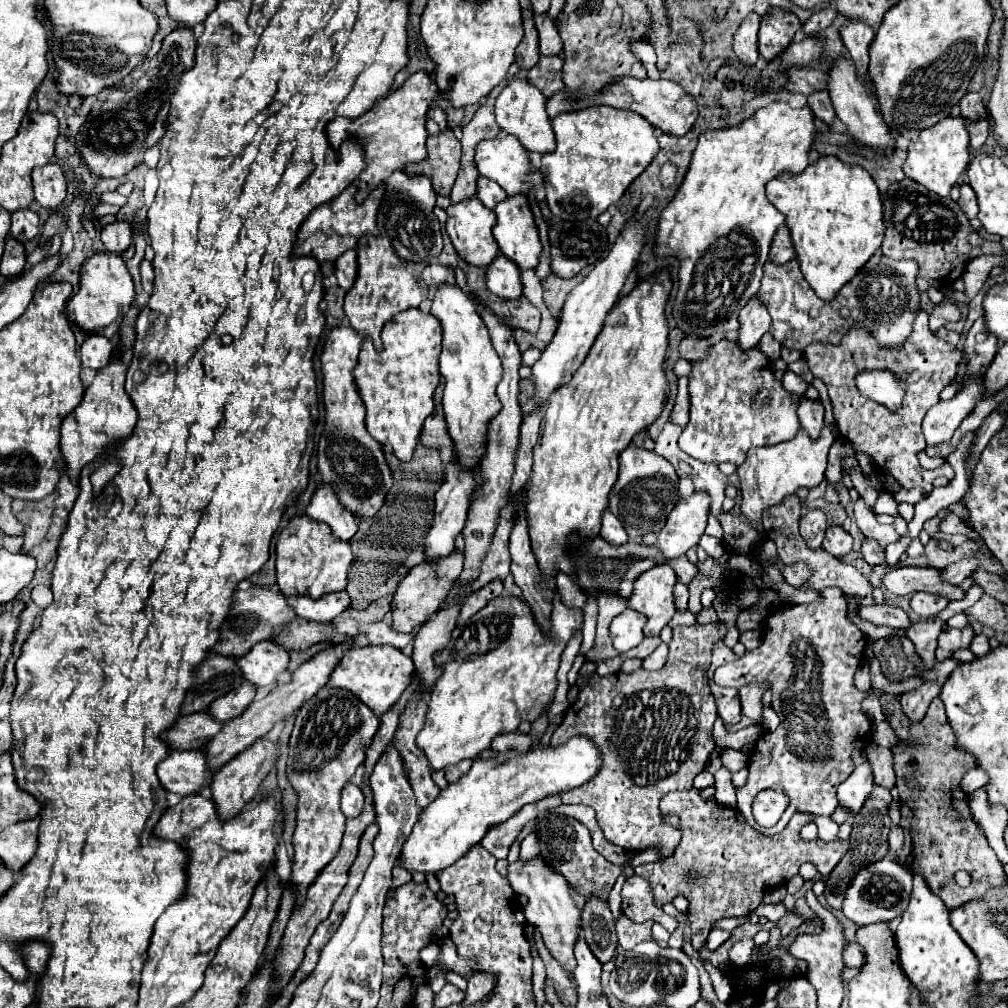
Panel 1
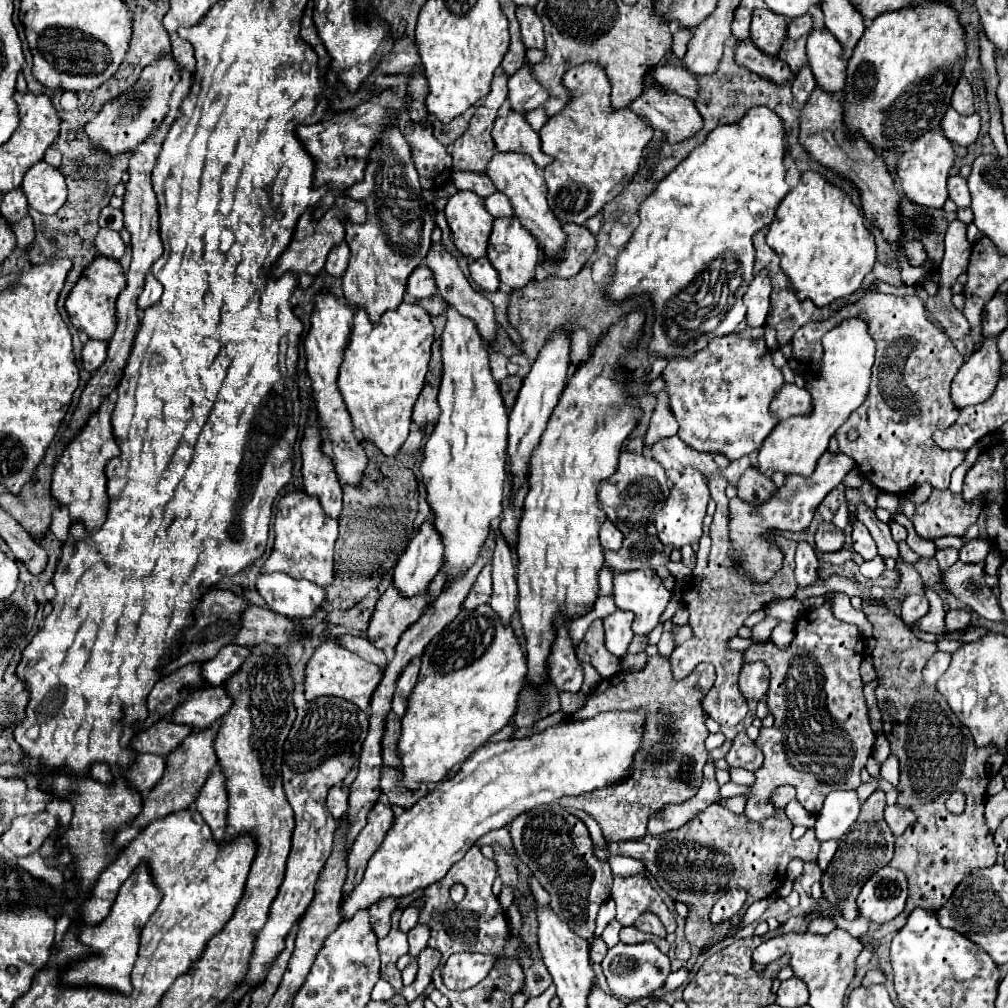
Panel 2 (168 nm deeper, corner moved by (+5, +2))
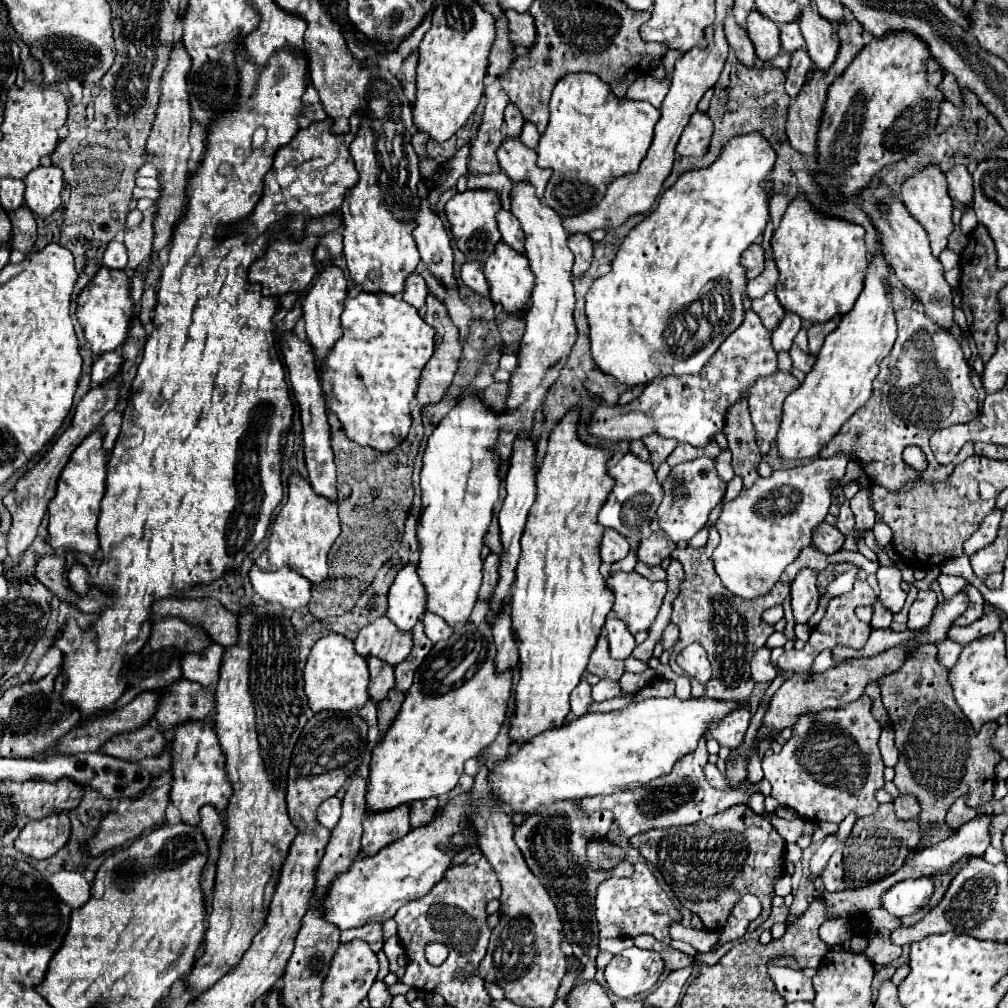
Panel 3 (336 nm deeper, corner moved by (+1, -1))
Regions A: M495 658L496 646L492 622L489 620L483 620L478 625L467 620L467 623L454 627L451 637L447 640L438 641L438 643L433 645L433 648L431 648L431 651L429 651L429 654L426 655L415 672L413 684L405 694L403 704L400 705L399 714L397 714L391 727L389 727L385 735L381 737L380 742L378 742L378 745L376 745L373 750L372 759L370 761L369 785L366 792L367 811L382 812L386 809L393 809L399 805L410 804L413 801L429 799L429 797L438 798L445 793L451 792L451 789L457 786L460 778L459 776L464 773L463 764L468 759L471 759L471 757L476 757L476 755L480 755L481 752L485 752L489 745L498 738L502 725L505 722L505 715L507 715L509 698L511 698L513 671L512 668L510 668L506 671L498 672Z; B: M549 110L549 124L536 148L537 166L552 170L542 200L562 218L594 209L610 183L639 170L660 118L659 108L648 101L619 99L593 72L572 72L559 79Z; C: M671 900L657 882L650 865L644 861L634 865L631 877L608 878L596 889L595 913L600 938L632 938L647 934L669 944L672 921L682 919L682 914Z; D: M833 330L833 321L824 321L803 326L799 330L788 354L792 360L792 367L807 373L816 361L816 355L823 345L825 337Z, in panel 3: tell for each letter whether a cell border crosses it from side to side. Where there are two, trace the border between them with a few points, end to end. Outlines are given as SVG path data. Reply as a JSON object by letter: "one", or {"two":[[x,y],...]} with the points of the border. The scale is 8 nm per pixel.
{"A":"one","B":"one","C":"one","D":{"two":[[808,327],[807,348],[815,356]]}}

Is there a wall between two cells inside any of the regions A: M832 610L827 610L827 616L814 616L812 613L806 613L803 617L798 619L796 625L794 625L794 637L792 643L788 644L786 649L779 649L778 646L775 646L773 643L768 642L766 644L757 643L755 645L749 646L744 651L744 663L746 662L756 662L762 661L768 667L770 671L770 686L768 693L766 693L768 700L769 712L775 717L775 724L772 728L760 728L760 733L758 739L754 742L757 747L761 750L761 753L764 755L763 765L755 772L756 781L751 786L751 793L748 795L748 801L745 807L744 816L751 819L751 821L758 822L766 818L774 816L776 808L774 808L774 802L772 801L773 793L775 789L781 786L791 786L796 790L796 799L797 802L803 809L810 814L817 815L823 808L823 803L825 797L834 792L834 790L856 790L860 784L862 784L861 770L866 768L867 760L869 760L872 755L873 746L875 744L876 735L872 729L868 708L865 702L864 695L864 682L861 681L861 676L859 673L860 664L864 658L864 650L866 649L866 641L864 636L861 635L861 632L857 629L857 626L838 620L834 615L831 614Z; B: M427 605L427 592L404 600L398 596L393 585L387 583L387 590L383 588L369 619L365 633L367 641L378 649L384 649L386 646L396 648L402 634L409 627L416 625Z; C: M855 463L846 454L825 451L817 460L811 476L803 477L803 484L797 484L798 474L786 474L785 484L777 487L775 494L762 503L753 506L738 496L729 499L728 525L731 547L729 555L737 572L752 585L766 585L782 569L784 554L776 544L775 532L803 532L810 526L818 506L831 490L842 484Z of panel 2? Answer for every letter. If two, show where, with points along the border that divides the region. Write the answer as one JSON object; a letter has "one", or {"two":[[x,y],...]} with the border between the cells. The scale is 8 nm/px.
{"A":"one","B":"one","C":"one"}

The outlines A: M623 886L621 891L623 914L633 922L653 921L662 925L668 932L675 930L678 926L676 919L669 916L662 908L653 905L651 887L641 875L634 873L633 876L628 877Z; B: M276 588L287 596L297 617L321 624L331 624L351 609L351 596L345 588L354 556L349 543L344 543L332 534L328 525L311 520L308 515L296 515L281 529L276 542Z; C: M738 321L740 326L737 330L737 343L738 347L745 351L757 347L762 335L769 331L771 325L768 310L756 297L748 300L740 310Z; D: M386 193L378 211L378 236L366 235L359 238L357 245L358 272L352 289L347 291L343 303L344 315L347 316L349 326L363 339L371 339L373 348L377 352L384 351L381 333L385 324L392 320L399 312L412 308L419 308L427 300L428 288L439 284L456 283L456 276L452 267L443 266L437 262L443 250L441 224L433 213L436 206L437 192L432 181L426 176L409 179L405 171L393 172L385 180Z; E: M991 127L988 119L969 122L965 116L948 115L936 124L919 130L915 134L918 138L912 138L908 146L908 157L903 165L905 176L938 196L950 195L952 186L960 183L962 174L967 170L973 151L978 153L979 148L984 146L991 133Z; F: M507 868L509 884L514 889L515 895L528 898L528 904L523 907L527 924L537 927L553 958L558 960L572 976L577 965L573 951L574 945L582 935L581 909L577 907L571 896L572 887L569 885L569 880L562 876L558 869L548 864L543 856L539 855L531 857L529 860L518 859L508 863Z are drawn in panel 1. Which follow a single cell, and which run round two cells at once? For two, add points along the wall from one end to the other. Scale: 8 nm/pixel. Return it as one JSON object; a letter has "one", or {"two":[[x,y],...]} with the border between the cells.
{"A":"one","B":{"two":[[344,591],[331,591],[317,599],[309,598],[306,595],[299,595],[288,599]]},"C":"one","D":{"two":[[436,262],[431,263],[420,275],[420,278],[429,286]]},"E":{"two":[[969,122],[966,127],[969,135],[969,146],[973,150]]},"F":"one"}

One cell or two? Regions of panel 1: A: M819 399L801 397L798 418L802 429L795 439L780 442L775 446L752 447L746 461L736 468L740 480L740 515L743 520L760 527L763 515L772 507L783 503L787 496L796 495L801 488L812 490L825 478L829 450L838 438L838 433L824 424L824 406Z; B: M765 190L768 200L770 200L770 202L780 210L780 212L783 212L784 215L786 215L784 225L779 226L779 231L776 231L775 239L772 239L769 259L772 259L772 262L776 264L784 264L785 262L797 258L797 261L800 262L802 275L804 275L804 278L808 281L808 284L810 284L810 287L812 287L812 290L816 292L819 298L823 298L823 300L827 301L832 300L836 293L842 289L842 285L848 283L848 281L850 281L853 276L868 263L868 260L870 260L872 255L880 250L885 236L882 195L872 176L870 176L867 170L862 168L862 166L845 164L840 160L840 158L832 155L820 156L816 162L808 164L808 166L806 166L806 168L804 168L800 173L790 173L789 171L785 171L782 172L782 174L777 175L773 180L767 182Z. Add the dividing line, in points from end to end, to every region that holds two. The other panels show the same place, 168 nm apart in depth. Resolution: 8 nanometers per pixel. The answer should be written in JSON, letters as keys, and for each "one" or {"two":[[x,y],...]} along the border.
{"A":{"two":[[825,427],[819,433],[819,437],[816,440],[813,440],[802,428]]},"B":{"two":[[785,222],[791,237],[795,257]]}}

